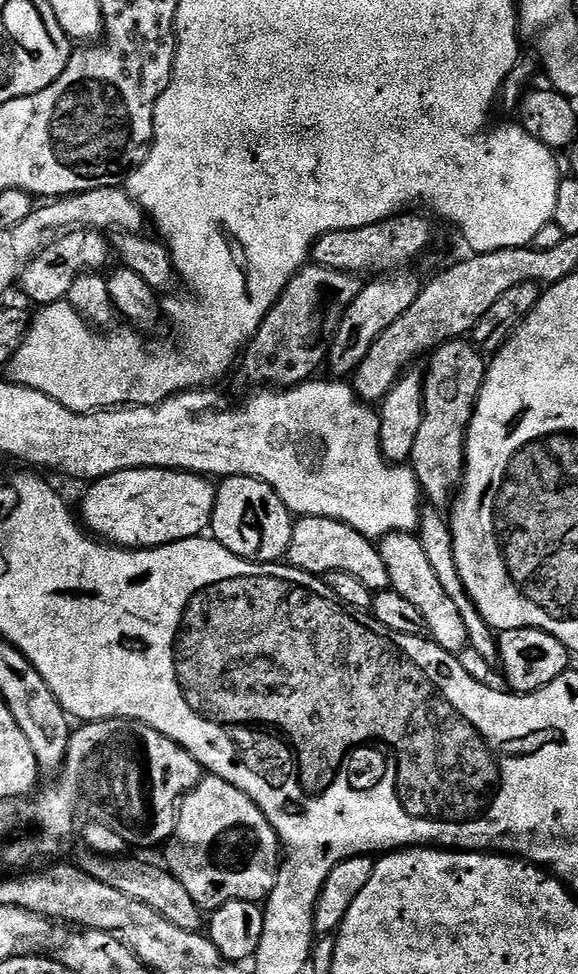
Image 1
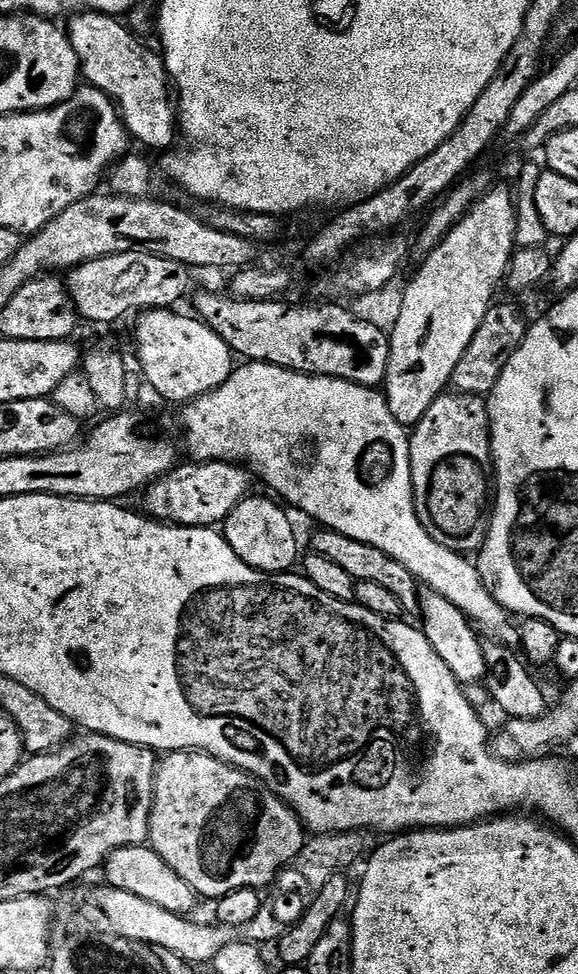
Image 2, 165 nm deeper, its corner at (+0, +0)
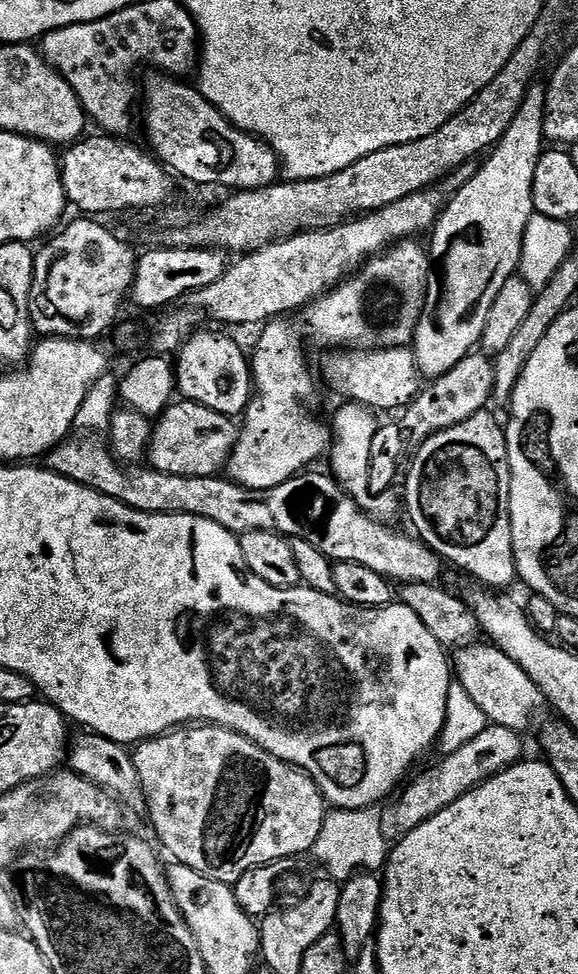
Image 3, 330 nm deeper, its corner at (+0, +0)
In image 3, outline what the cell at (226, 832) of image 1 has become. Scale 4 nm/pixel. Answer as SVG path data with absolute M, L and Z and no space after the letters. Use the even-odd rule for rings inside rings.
M203 722L181 726L163 736L141 740L132 752L132 761L148 803L146 816L152 819L157 838L175 863L190 866L190 870L198 870L206 878L235 886L246 870L259 864L311 853L318 834L322 834L326 801L312 777L228 728Z

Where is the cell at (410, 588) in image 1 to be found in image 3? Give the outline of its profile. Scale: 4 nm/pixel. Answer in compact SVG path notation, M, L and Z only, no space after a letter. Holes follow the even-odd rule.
M473 642L455 649L455 679L466 690L466 694L470 694L474 702L478 702L478 707L482 714L486 714L489 722L504 725L521 734L527 733L536 711L542 706L545 707L544 695L541 694L539 686L528 677L526 670L522 670L522 666L511 660L501 648L488 642L480 643Z

